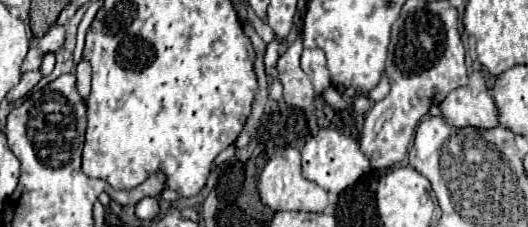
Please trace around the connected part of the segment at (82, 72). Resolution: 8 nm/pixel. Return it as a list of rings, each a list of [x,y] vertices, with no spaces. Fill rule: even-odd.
[[[82,58],[76,66],[76,78],[78,78],[78,90],[82,94],[82,98],[86,100],[90,94],[90,64],[86,62],[86,58]]]

